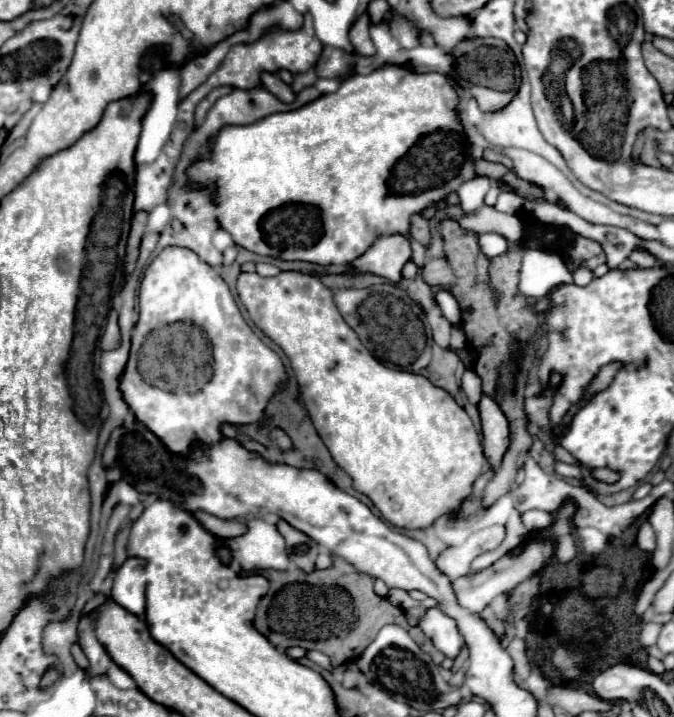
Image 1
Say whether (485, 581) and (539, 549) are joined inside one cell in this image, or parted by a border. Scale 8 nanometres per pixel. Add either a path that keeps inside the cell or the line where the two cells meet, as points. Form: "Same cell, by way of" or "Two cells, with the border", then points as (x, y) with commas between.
Same cell, by way of (512, 574)

